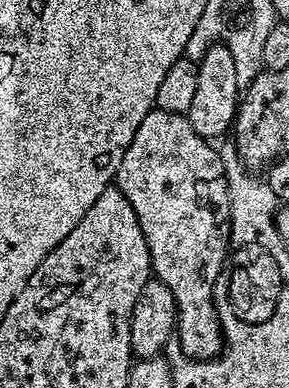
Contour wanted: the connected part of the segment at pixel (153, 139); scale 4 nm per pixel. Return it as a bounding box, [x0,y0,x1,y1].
[116,107,231,358]

